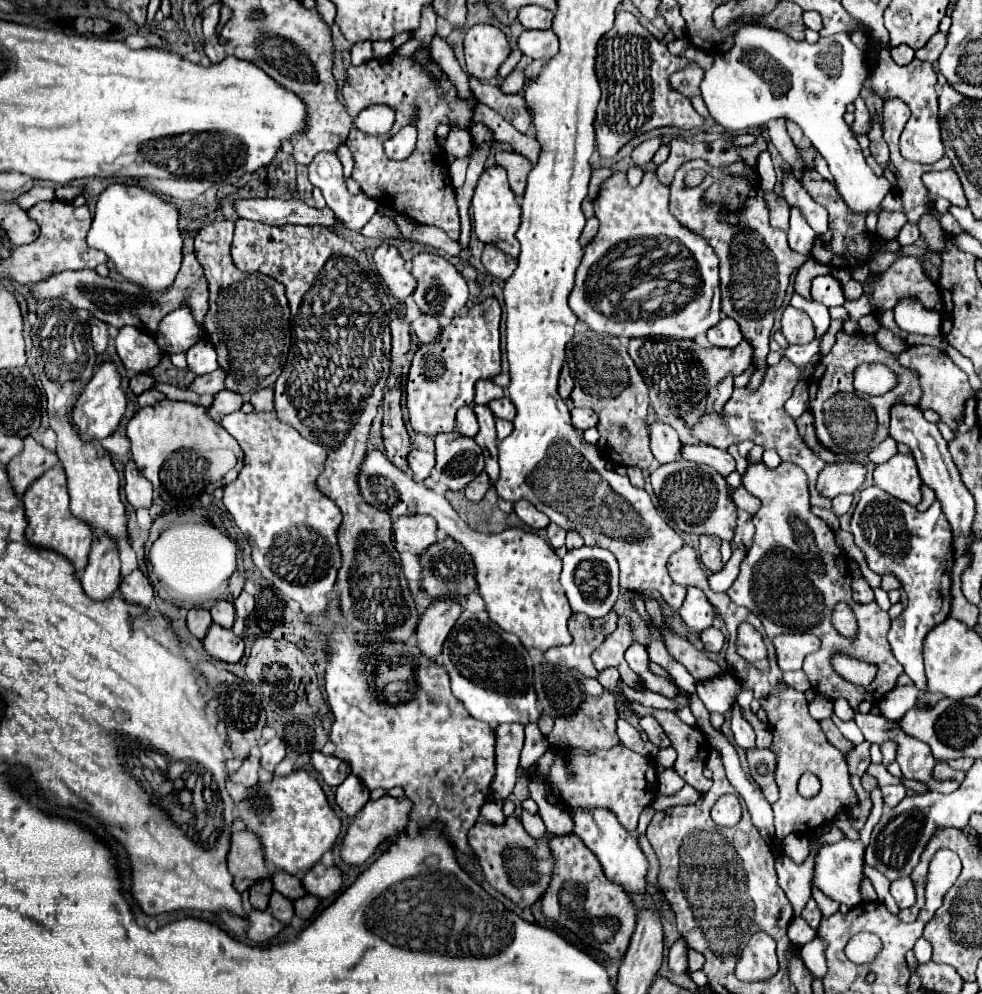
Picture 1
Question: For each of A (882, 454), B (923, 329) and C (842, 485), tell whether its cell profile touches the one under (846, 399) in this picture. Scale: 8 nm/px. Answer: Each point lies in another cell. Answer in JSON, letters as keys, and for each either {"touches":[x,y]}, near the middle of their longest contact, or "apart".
{"A":{"touches":[876,447]},"B":"apart","C":{"touches":[850,461]}}

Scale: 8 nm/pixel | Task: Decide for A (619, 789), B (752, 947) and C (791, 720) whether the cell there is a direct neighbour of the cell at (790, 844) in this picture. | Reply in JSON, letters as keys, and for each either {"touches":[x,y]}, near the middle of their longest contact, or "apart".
{"A":"apart","B":"apart","C":{"touches":[794,833]}}

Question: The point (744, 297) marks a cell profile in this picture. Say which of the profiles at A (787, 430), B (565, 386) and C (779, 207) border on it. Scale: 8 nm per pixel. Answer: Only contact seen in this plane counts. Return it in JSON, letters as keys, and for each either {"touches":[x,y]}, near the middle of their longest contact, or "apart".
{"A":{"touches":[760,382]},"B":"apart","C":{"touches":[769,215]}}

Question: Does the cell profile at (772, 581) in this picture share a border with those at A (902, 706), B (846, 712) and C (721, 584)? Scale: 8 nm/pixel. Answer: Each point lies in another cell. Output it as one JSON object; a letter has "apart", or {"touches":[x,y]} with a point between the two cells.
{"A":{"touches":[885,693]},"B":{"touches":[846,701]},"C":{"touches":[738,573]}}

